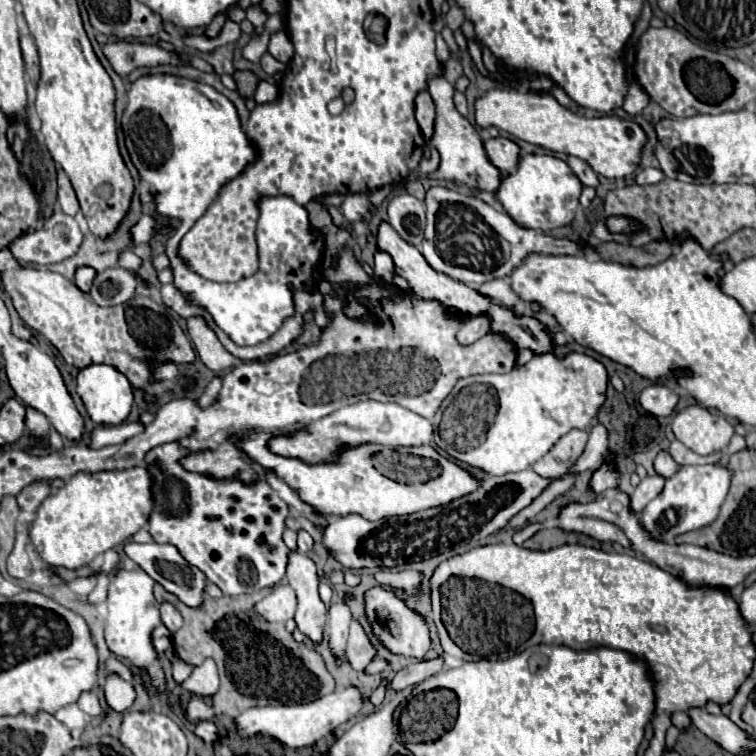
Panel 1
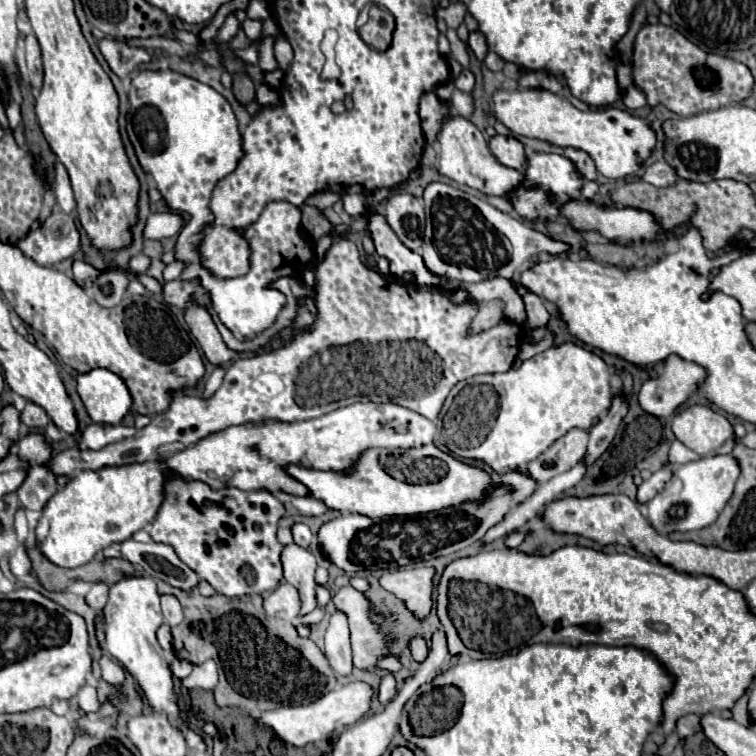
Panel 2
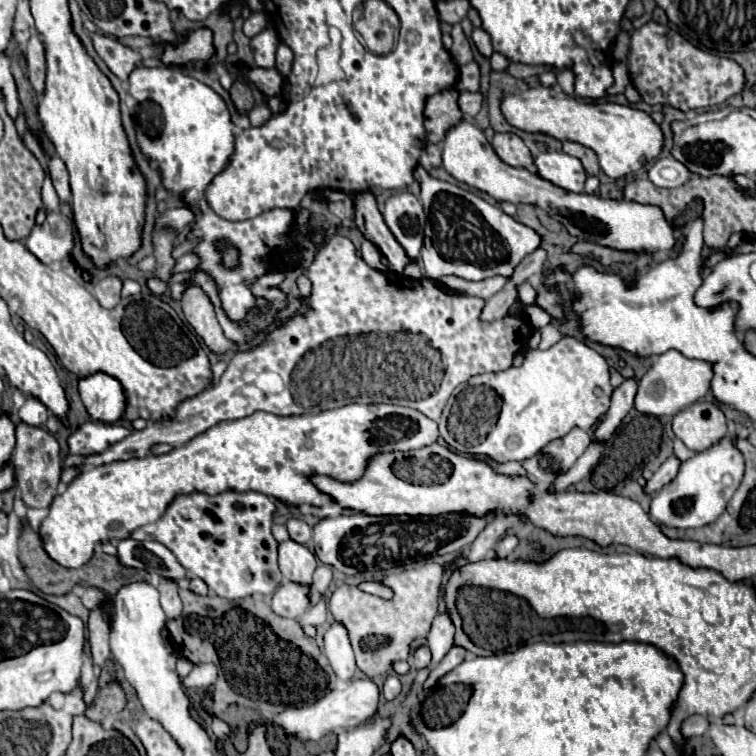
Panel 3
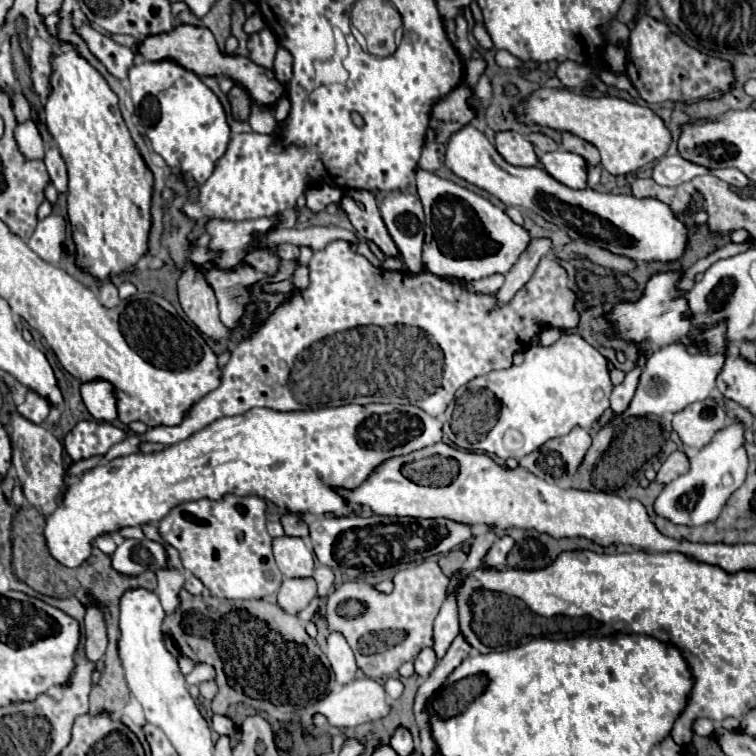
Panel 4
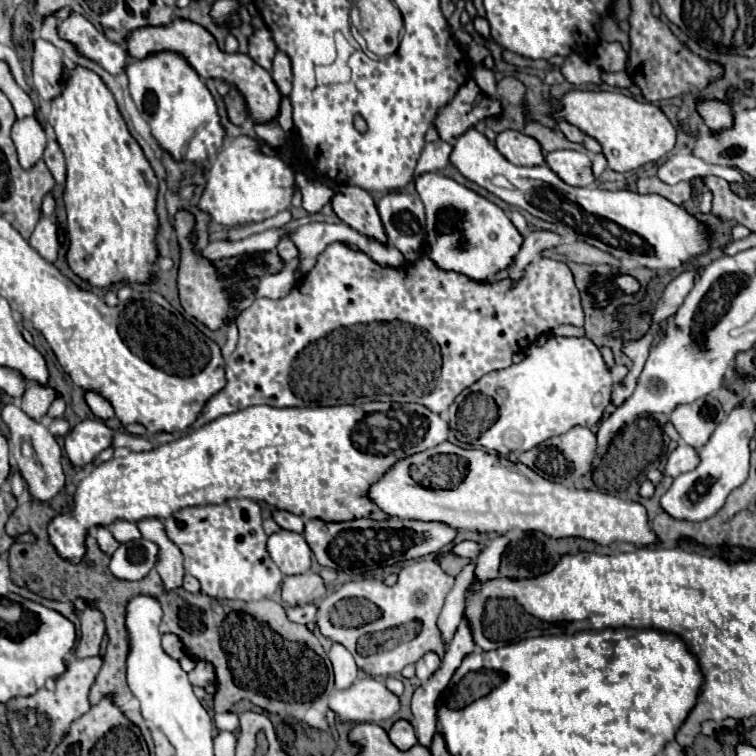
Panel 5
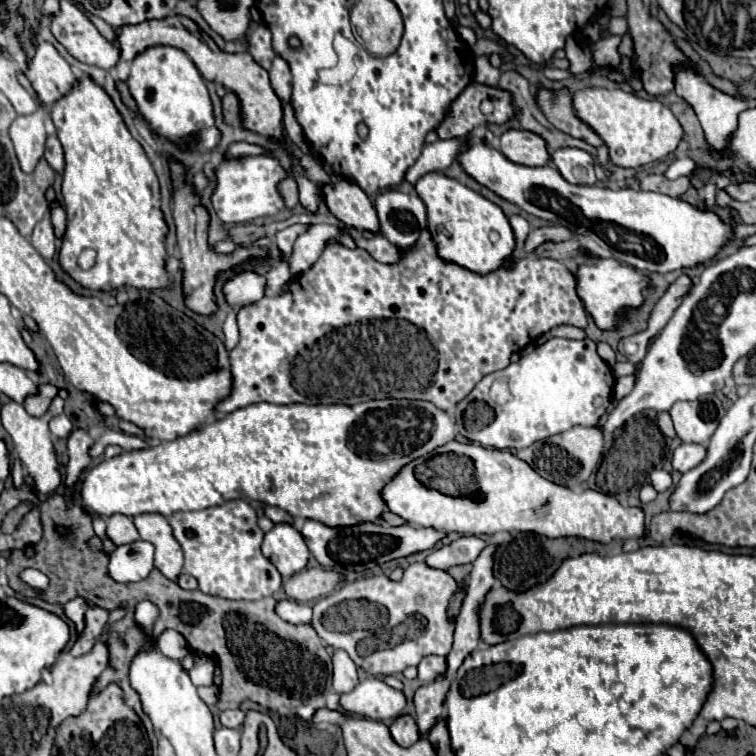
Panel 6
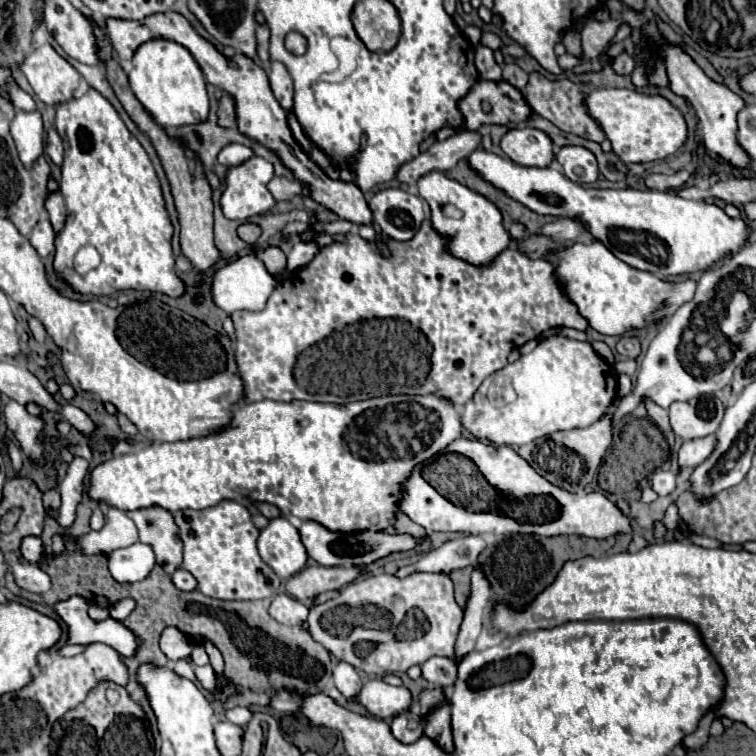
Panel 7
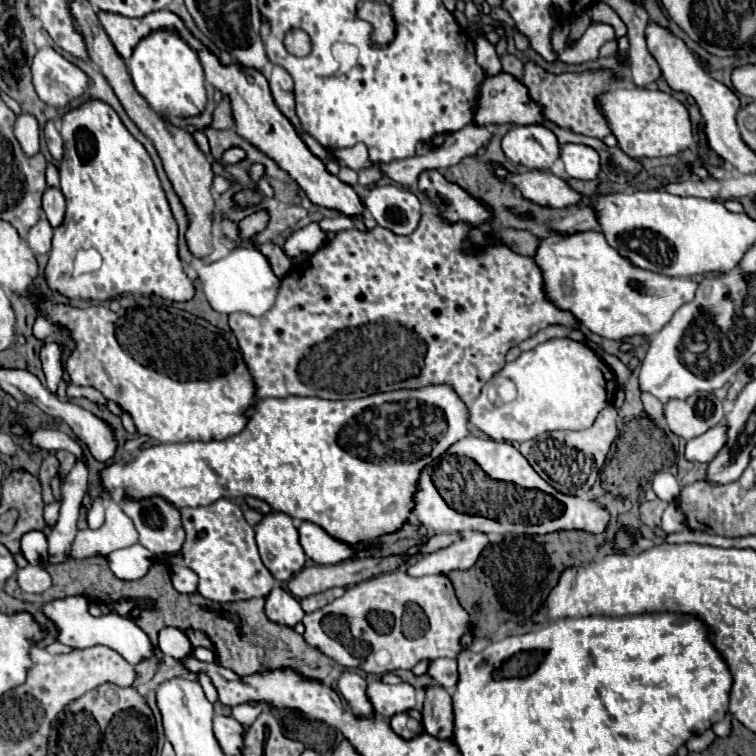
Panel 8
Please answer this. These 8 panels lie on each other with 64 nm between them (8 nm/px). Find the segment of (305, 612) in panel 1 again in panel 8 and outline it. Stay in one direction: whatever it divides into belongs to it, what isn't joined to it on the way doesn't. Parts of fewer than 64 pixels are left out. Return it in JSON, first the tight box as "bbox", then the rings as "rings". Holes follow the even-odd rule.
{"bbox":[254,512,306,582],"rings":[[[270,512],[262,516],[254,532],[262,562],[278,582],[286,582],[302,570],[306,556],[298,542],[298,530],[288,514]]]}

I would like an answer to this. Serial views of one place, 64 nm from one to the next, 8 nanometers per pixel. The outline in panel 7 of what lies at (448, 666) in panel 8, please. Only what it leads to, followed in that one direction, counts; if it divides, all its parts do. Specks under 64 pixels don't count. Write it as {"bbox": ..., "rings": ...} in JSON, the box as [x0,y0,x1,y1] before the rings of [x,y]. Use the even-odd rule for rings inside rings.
{"bbox":[422,656,456,688],"rings":[[[434,656],[422,664],[422,676],[432,684],[450,688],[456,682],[456,660]]]}

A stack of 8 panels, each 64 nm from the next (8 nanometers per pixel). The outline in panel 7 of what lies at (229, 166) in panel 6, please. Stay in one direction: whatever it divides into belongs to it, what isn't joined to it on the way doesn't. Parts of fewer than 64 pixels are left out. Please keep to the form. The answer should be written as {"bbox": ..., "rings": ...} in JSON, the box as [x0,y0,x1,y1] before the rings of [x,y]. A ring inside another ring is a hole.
{"bbox":[220,156,276,220],"rings":[[[258,156],[230,168],[220,200],[224,216],[232,220],[248,220],[272,210],[276,200],[266,188],[272,176],[272,164]]]}

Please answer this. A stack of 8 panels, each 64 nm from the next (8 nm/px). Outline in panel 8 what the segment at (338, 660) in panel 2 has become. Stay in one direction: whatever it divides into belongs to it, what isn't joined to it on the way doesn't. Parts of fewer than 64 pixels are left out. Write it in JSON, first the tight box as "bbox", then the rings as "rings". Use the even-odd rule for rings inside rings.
{"bbox":[338,670,374,718],"rings":[[[344,670],[338,676],[338,692],[348,702],[348,708],[352,710],[352,714],[360,716],[360,718],[374,716],[372,702],[366,696],[366,686],[368,686],[368,682],[362,676],[358,676],[356,672]]]}

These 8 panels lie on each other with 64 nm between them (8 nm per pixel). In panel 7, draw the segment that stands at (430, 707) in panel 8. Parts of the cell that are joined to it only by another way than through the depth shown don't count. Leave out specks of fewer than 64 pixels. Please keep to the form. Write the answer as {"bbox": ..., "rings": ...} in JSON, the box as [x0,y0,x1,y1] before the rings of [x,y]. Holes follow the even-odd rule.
{"bbox":[424,702,454,752],"rings":[[[444,702],[442,706],[432,708],[432,710],[424,716],[424,734],[426,734],[428,738],[432,738],[434,742],[438,742],[444,750],[454,752],[448,702]]]}

